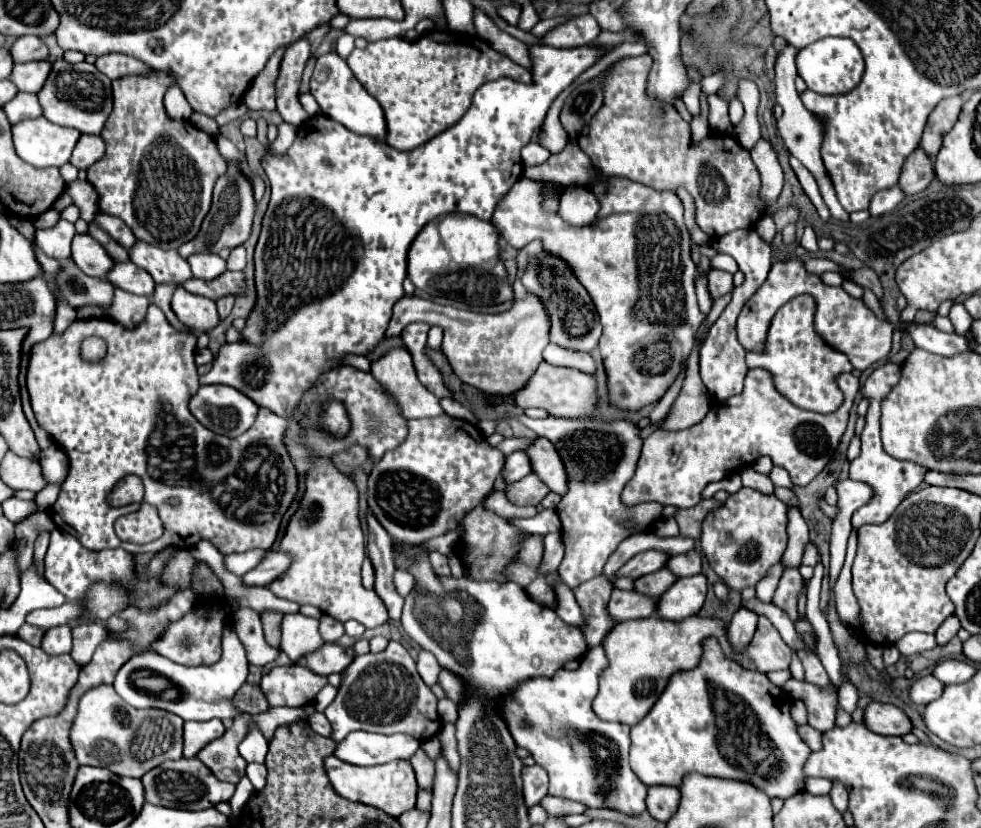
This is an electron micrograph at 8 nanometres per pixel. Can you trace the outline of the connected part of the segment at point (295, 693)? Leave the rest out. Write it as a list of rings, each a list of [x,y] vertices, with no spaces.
[[[289,665],[273,667],[259,683],[271,707],[303,707],[311,705],[315,695],[325,687],[325,679],[307,667]]]

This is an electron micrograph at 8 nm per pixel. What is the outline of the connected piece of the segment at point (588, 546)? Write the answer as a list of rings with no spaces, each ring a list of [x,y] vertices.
[[[547,417],[547,419],[529,419],[529,429],[537,435],[553,441],[555,449],[565,463],[569,485],[567,493],[561,495],[559,505],[555,507],[561,521],[561,535],[565,543],[565,557],[559,565],[559,575],[563,583],[571,589],[589,581],[591,577],[603,571],[607,557],[617,549],[617,545],[631,537],[631,531],[623,525],[623,517],[635,521],[635,529],[651,529],[663,513],[659,503],[639,503],[623,505],[621,491],[625,483],[635,473],[639,451],[643,445],[641,429],[629,419],[619,421],[585,421],[571,417]]]

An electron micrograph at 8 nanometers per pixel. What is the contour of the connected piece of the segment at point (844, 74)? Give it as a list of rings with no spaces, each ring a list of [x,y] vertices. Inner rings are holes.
[[[825,37],[821,41],[815,41],[799,51],[797,55],[797,71],[799,77],[807,83],[807,87],[821,95],[843,95],[855,89],[863,77],[863,55],[859,47],[851,39],[837,39],[837,37]]]

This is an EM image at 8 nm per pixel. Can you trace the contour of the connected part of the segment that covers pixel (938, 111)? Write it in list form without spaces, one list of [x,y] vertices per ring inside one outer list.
[[[949,97],[943,99],[931,113],[931,117],[927,119],[925,131],[923,131],[923,139],[921,139],[921,147],[925,149],[925,153],[935,159],[935,155],[941,149],[943,137],[953,129],[953,123],[959,117],[963,99],[961,97]]]

